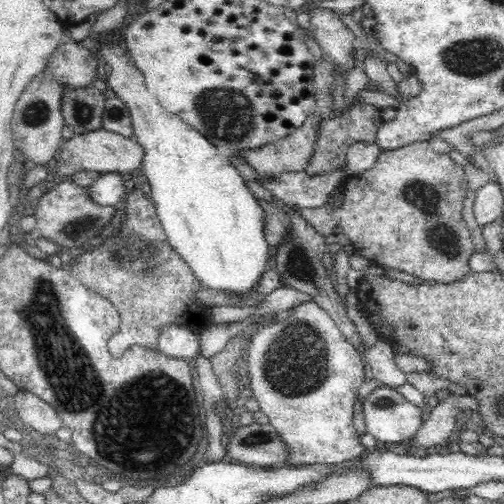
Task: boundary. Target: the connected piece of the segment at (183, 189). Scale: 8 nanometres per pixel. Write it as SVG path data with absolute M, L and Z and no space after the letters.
M120 43L100 44L99 50L98 54L110 68L104 80L107 87L128 107L133 139L144 152L141 169L149 184L152 184L151 199L172 250L187 263L204 289L215 288L240 294L253 290L252 286L258 284L264 270L271 266L272 250L265 239L265 213L252 191L246 188L244 178L240 178L237 168L201 132L194 130L178 115L162 108L156 96L146 87L146 78Z

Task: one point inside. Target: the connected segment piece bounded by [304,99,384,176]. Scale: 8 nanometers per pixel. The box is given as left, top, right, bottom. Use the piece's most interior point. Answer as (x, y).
(359, 122)

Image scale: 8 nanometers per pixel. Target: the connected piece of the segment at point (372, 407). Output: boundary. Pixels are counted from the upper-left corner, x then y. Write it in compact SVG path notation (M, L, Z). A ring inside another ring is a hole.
M379 387L372 390L362 399L363 414L366 424L366 432L369 432L380 442L388 442L390 446L393 444L402 444L411 440L416 431L421 427L425 419L425 415L414 405L400 395L396 389L388 387Z

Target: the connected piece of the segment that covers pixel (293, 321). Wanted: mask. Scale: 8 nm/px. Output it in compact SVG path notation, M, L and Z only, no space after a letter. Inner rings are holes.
M314 300L292 306L289 311L286 319L247 334L249 346L246 348L245 365L246 383L251 384L250 394L284 443L284 466L338 464L362 457L368 449L362 445L352 424L352 404L364 378L361 355L342 335L331 316Z

